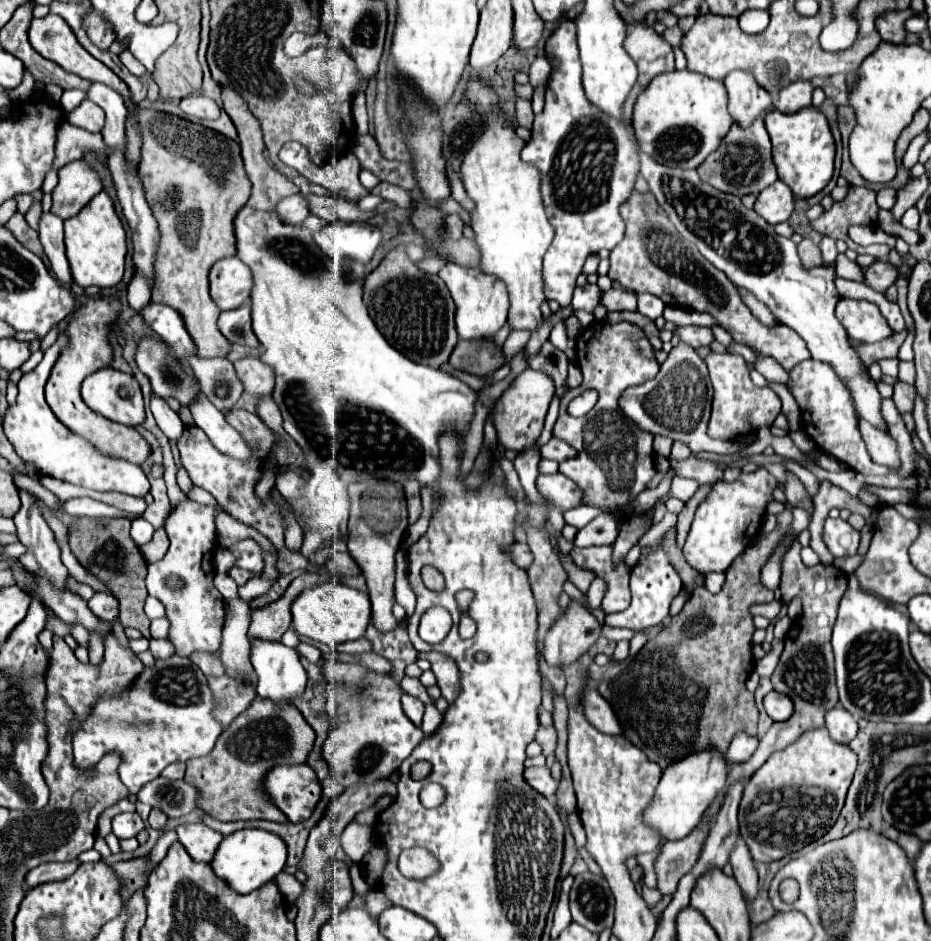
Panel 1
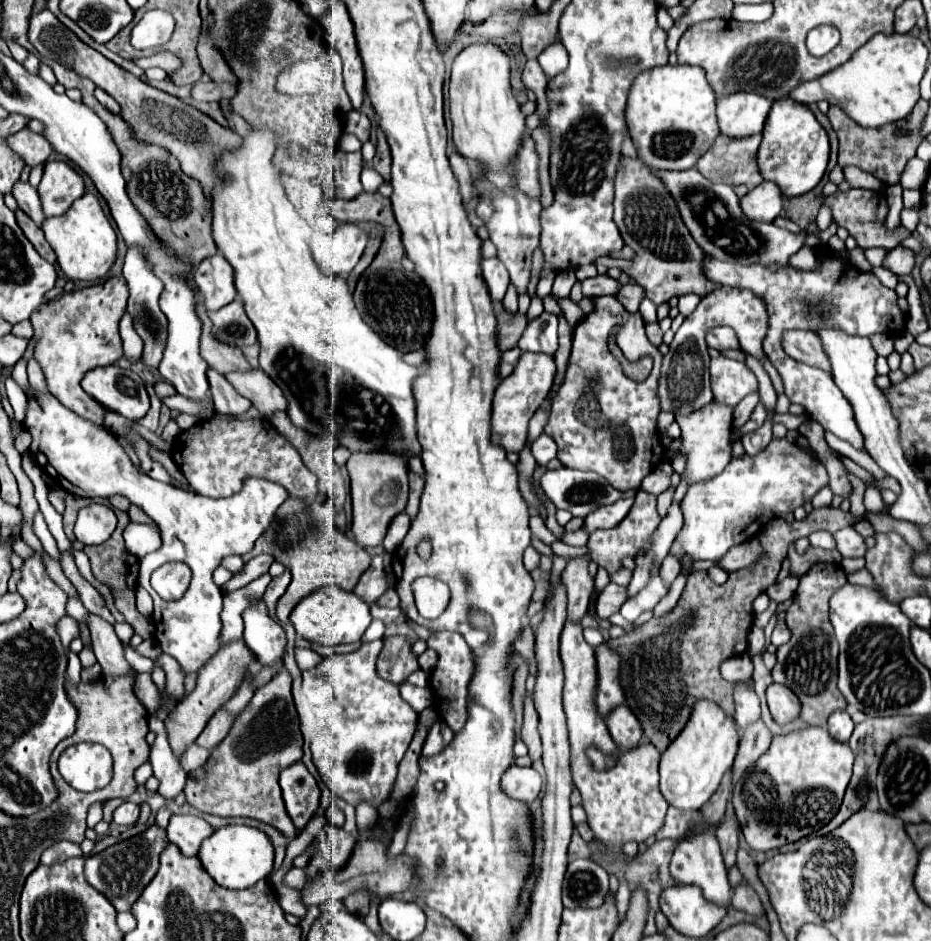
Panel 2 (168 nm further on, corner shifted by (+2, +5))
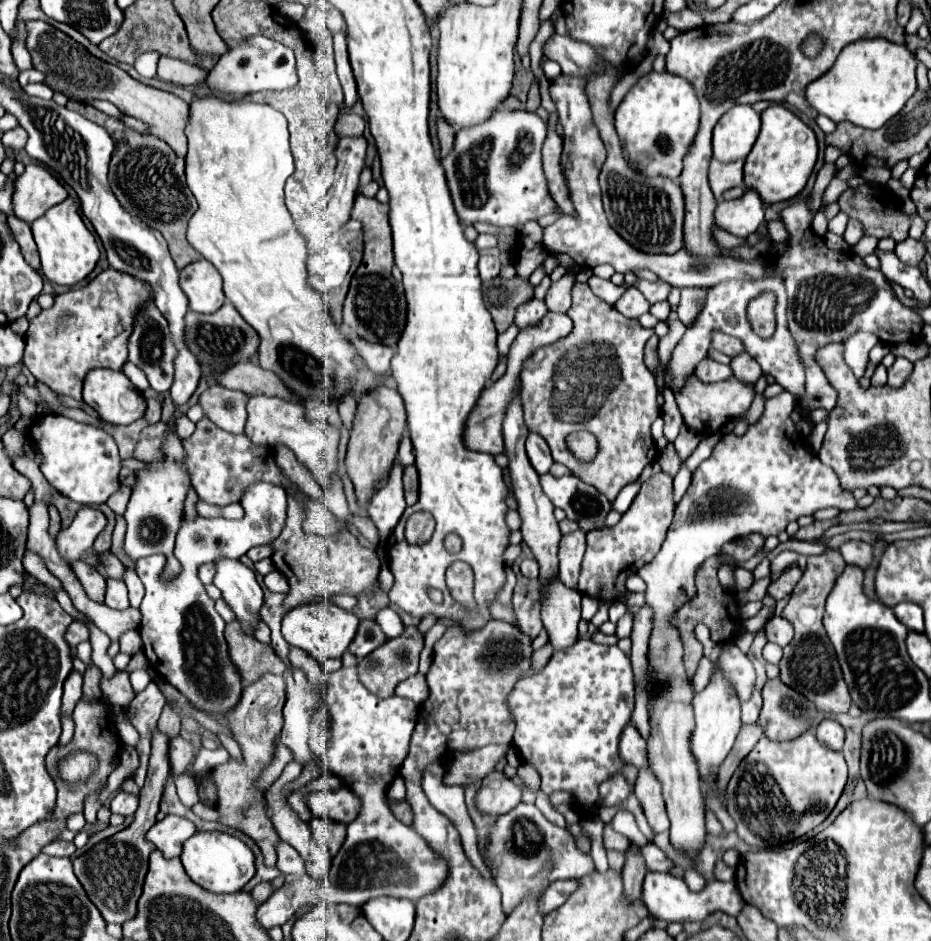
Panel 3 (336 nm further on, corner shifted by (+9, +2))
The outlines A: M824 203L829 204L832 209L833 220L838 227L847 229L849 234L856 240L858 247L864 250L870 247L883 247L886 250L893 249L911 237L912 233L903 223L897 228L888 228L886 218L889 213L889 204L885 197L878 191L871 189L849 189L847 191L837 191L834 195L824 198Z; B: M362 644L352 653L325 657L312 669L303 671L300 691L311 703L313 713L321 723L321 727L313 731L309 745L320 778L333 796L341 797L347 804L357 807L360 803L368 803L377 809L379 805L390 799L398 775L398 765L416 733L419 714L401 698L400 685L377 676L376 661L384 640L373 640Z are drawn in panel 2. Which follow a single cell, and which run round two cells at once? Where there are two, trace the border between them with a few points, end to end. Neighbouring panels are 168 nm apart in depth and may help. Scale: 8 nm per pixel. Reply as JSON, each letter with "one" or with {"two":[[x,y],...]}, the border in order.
{"A":"one","B":"one"}

